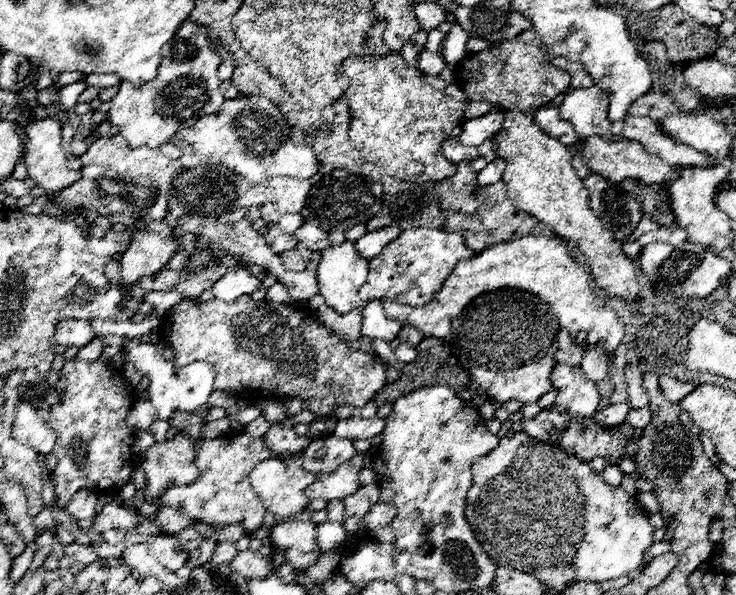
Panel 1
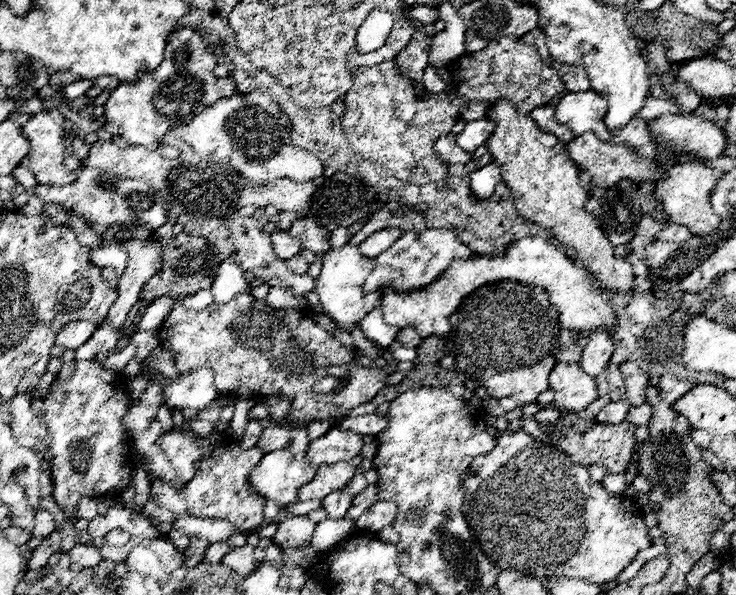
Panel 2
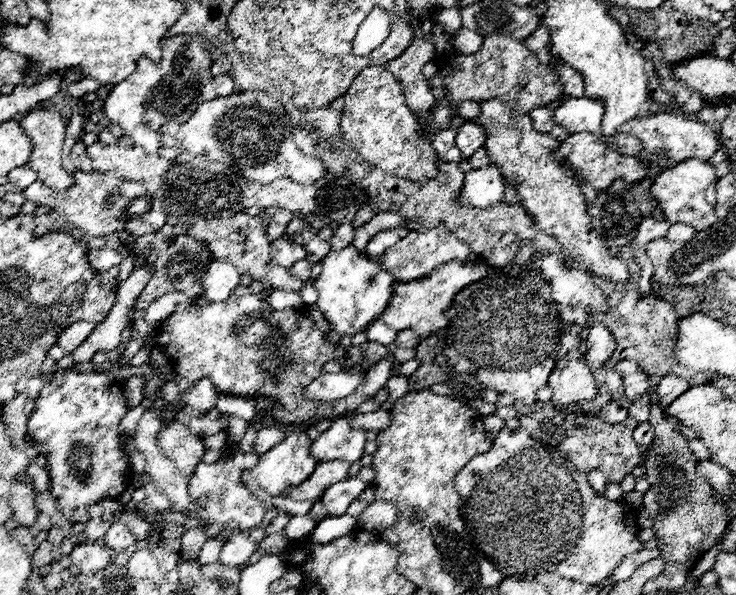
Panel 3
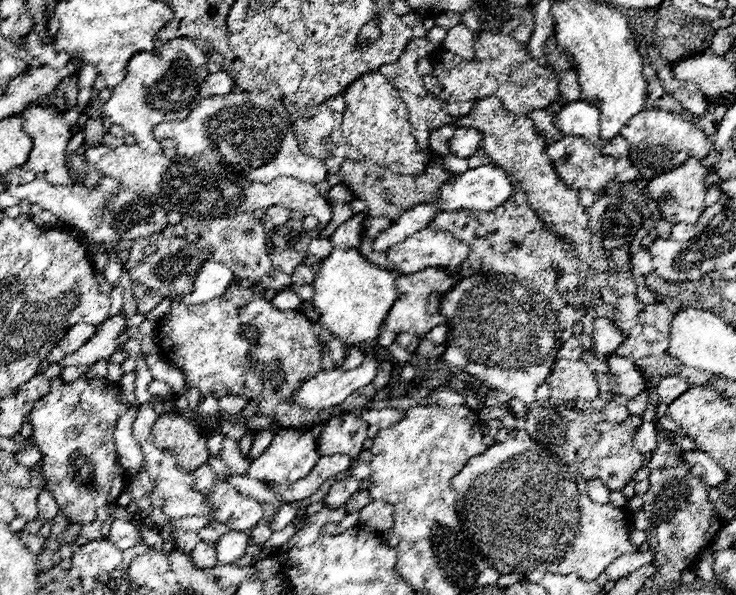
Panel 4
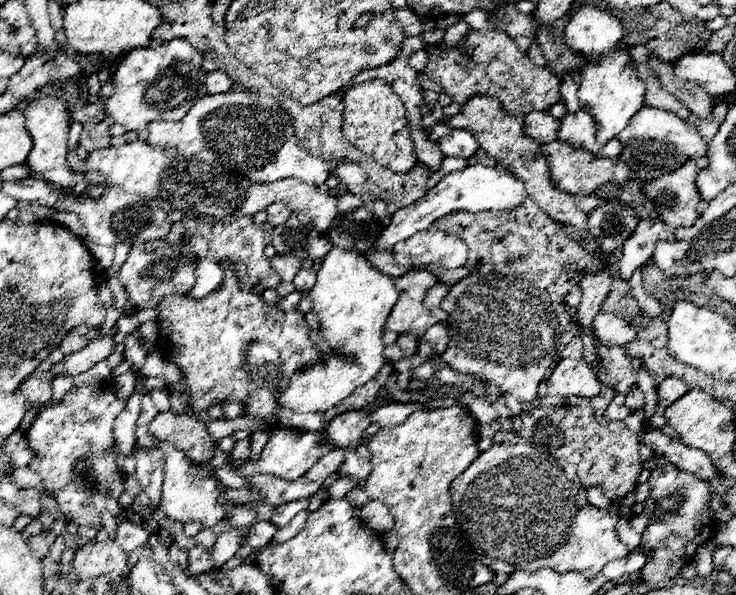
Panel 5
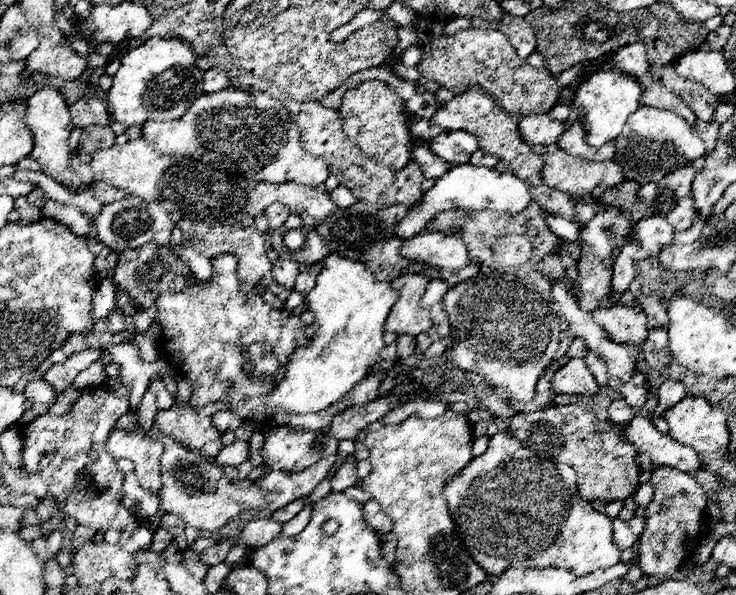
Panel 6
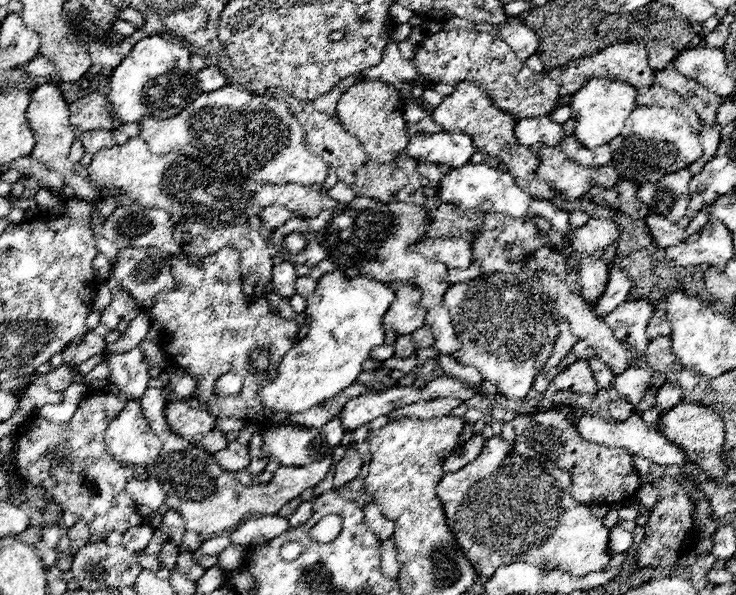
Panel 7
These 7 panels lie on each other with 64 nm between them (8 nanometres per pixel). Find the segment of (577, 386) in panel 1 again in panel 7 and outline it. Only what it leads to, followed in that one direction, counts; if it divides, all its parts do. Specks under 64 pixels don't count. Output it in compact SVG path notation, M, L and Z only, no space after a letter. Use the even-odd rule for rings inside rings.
M578 360L570 364L564 372L560 372L554 378L554 386L558 390L568 390L568 392L578 392L578 394L596 394L598 392L598 384L586 360Z

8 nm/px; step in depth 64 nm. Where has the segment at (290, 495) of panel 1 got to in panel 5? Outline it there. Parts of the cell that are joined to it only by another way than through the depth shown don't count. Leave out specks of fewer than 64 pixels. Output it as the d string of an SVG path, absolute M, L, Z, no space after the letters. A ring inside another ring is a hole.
M278 428L274 432L270 432L270 438L268 438L268 444L264 446L262 450L262 456L258 462L244 462L242 466L238 468L230 468L224 459L224 453L218 446L215 446L214 456L210 461L210 465L220 466L219 468L228 468L232 470L234 474L238 476L254 476L254 474L276 474L284 480L296 480L300 478L302 474L306 474L324 454L332 452L334 450L334 444L328 440L326 432L320 430L320 432L300 432L296 428Z

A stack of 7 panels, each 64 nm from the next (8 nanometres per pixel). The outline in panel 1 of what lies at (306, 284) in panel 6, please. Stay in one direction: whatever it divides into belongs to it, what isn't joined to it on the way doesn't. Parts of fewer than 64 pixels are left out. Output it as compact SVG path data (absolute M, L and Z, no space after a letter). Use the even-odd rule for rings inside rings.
M290 250L290 252L280 254L280 260L284 262L286 270L292 270L292 272L302 272L302 270L306 270L306 262L302 260L302 256L300 256L298 250Z

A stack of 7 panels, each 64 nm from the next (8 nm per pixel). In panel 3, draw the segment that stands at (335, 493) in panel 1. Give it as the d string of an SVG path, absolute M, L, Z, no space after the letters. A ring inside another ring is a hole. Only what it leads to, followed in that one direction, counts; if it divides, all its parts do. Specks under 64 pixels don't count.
M330 460L330 462L318 462L316 470L306 482L300 482L298 486L292 486L286 490L286 498L292 500L318 500L318 496L332 484L342 482L348 478L350 464L346 460Z

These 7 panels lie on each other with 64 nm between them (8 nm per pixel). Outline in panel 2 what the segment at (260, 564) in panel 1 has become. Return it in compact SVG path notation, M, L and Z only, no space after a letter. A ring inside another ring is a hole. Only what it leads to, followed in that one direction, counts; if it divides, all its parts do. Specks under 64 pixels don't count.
M246 542L244 546L232 548L224 558L222 558L224 566L232 566L232 570L236 570L240 576L250 574L256 568L256 560L254 560L254 548L250 542Z

